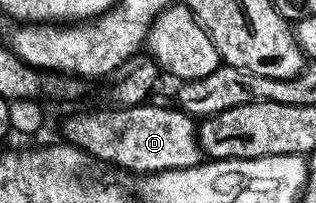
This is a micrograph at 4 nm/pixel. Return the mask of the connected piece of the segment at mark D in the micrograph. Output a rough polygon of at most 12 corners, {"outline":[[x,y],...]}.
{"outline":[[85,111],[64,142],[138,176],[202,162],[194,116]]}

